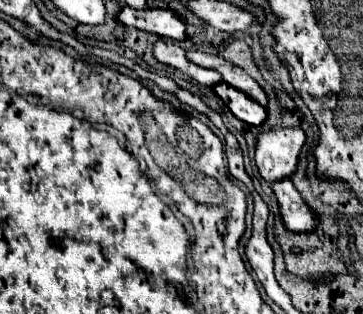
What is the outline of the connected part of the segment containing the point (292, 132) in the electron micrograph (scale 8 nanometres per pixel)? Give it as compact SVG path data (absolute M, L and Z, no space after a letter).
M276 128L258 136L256 166L260 176L274 184L290 178L298 168L298 156L306 142L302 128Z

